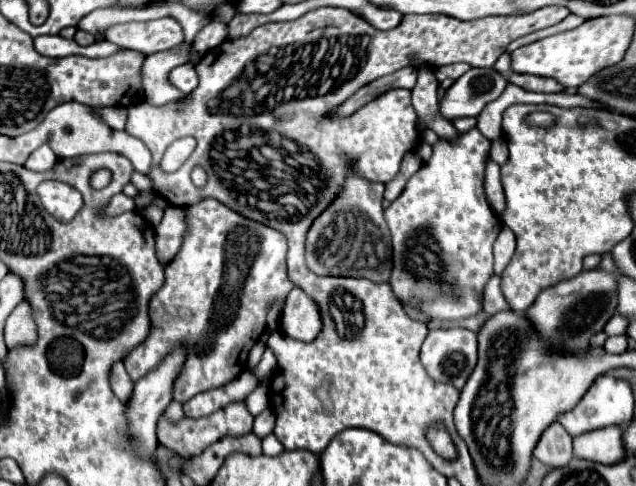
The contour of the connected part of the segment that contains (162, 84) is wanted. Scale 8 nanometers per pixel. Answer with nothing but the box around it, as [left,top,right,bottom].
[141,43,187,105]

